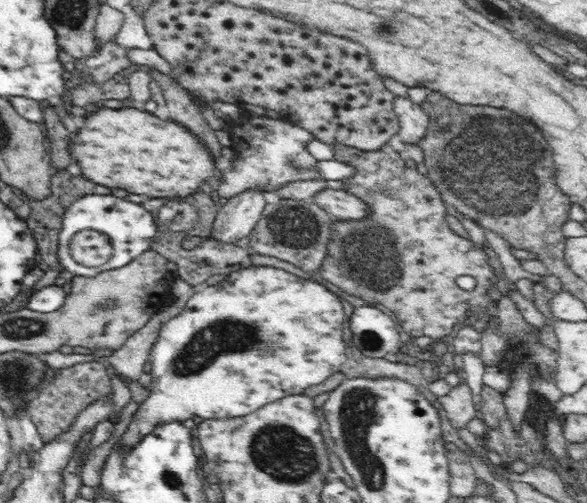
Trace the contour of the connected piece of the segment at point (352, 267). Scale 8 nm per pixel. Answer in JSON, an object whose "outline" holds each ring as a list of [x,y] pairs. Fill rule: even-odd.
{"outline":[[[389,143],[376,151],[360,151],[344,144],[331,146],[334,160],[347,163],[355,169],[351,178],[343,181],[343,189],[362,199],[370,213],[360,221],[334,219],[327,243],[327,256],[319,269],[322,279],[326,279],[326,283],[333,283],[334,287],[342,287],[346,295],[358,295],[358,299],[366,299],[366,303],[378,303],[378,307],[386,307],[386,311],[394,312],[410,341],[421,336],[441,341],[447,335],[454,335],[454,327],[462,327],[471,311],[478,311],[483,317],[493,313],[492,305],[496,303],[488,297],[488,288],[497,287],[498,275],[488,263],[488,253],[472,244],[472,240],[450,230],[446,222],[447,213],[460,221],[465,216],[443,203],[432,181],[416,168],[408,167],[403,157]],[[460,275],[474,277],[476,288],[473,291],[460,289],[455,284],[455,279]]]}

